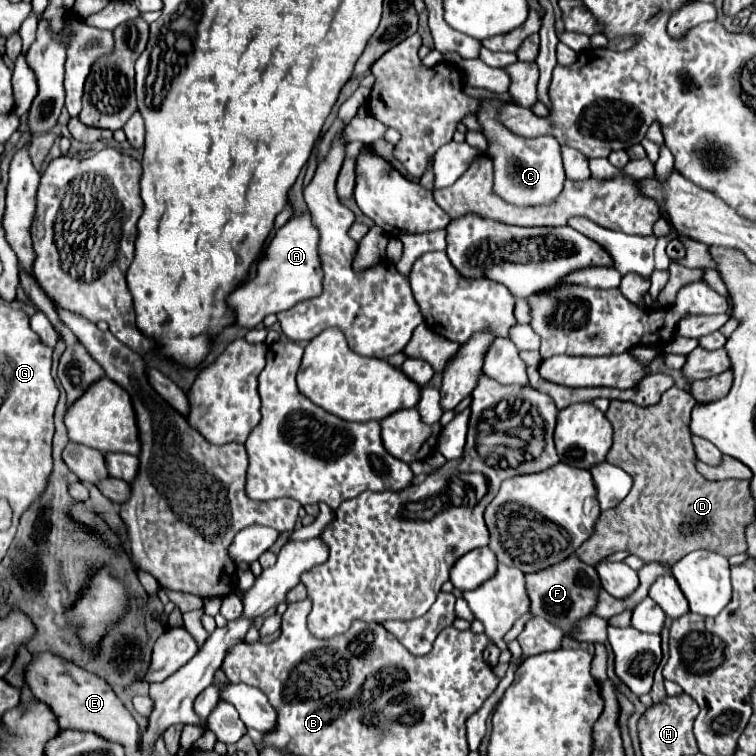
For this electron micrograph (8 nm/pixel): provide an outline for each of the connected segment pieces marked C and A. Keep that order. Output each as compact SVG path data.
M482 101L482 109L478 113L478 121L484 127L484 135L488 139L488 155L494 159L494 191L512 205L530 207L530 205L548 205L552 203L562 189L566 179L560 143L556 137L544 135L536 139L524 139L510 132L496 119L496 109L504 105L502 101Z
M310 213L292 217L286 225L276 229L262 263L258 265L258 275L242 285L234 295L230 295L230 307L238 313L240 327L256 327L270 313L280 313L294 307L298 301L314 299L322 293L322 269L318 255L318 229L312 223Z

